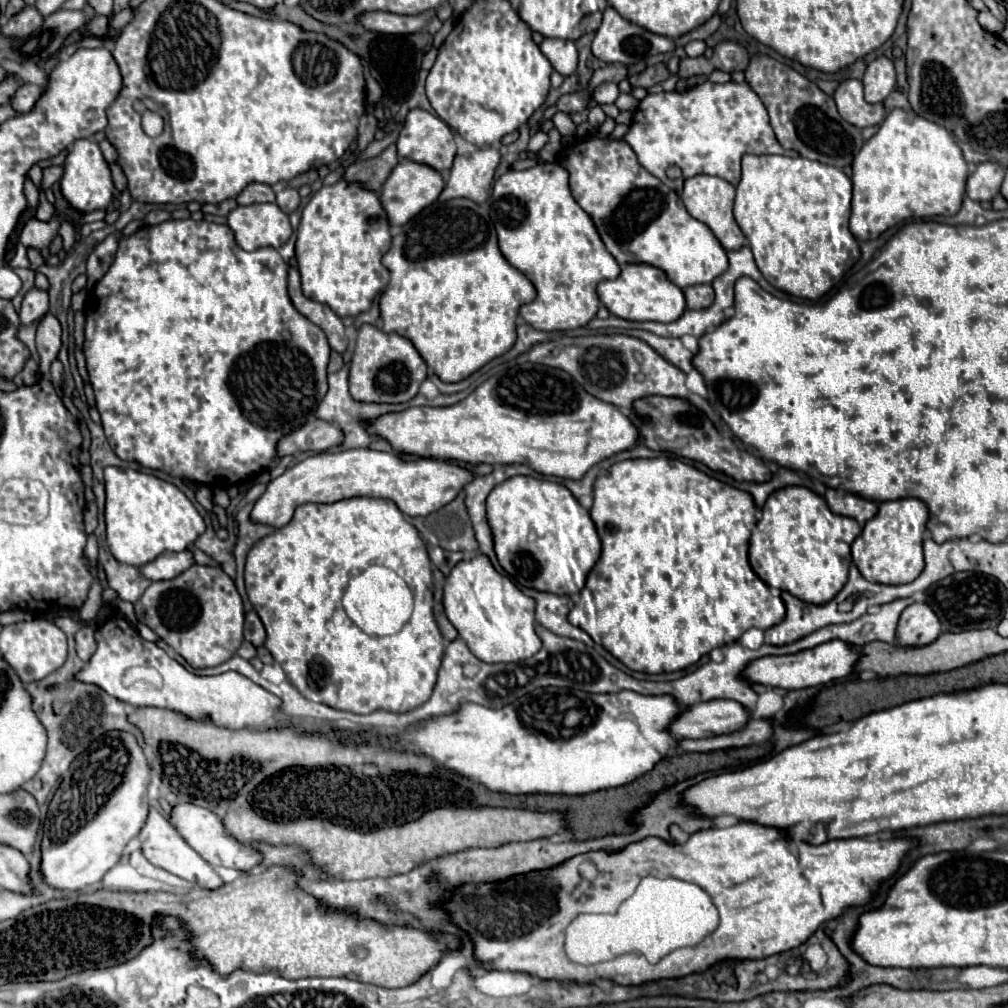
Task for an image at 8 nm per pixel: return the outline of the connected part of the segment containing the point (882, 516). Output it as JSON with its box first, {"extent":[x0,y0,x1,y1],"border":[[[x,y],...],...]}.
{"extent":[852,498,928,584],"border":[[[918,498],[882,502],[876,518],[864,524],[862,534],[852,542],[852,560],[860,574],[878,584],[908,584],[924,570],[922,540],[928,522],[928,508]]]}

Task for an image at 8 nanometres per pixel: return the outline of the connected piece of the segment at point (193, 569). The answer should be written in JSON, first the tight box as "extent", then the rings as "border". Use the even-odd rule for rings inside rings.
{"extent":[134,564,242,668],"border":[[[192,564],[172,580],[152,582],[134,608],[138,620],[148,624],[194,668],[218,666],[232,658],[242,644],[242,598],[234,586],[234,580],[220,566]]]}

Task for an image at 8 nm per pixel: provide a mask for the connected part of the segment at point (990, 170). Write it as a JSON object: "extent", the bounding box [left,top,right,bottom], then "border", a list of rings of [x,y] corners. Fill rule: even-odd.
{"extent":[966,162,1006,202],"border":[[[982,162],[966,180],[966,196],[976,202],[992,200],[1000,192],[1004,172],[1006,170],[996,162]]]}

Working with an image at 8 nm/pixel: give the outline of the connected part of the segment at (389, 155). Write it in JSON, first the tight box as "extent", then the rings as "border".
{"extent":[344,144,398,190],"border":[[[390,144],[380,156],[354,162],[344,172],[344,178],[350,180],[350,182],[362,182],[366,188],[380,190],[396,164],[398,164],[396,144]]]}

